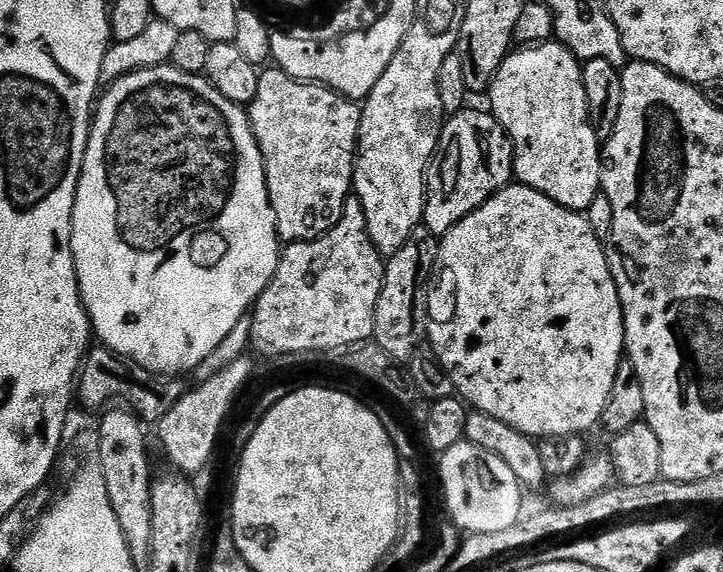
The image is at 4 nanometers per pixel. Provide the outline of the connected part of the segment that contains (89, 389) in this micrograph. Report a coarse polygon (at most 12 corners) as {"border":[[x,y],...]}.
{"border":[[93,347],[78,373],[79,403],[123,402],[158,422],[180,399],[164,380],[120,376],[121,361]]}

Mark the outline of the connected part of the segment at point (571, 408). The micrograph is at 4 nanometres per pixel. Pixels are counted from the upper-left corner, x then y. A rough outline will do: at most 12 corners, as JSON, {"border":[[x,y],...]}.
{"border":[[519,182],[440,240],[427,339],[533,438],[601,423],[625,355],[601,237]]}

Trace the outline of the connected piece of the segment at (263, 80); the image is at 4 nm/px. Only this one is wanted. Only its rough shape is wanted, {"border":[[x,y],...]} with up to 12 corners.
{"border":[[275,66],[247,105],[276,234],[354,188],[361,105]]}

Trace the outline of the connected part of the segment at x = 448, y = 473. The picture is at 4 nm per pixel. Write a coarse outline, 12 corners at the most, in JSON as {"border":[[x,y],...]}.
{"border":[[465,442],[439,460],[447,515],[461,533],[522,519],[510,466]]}

